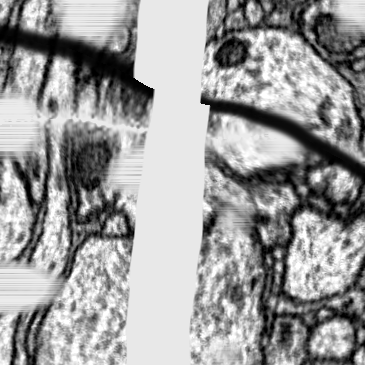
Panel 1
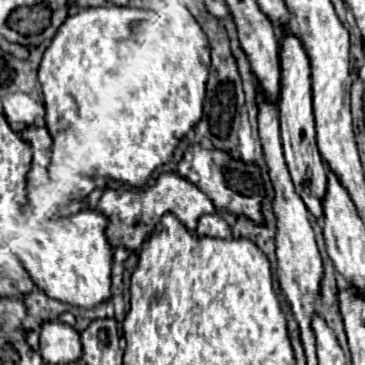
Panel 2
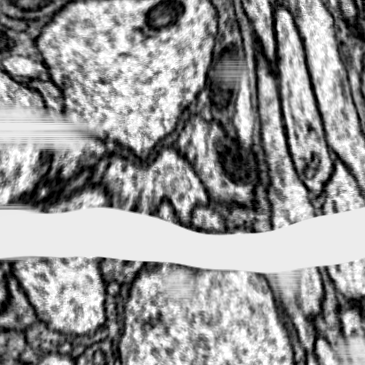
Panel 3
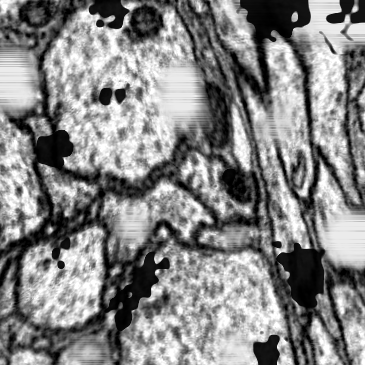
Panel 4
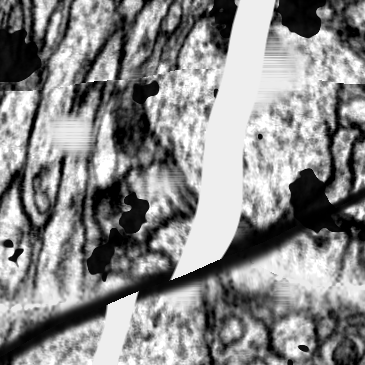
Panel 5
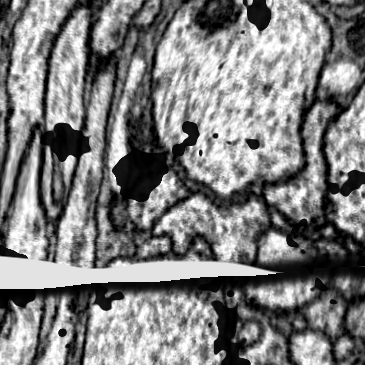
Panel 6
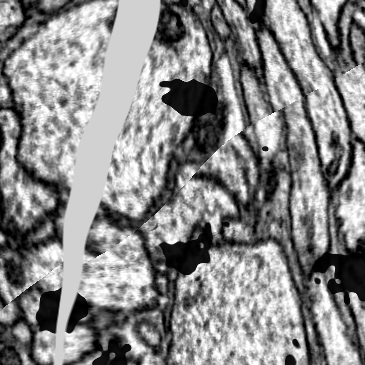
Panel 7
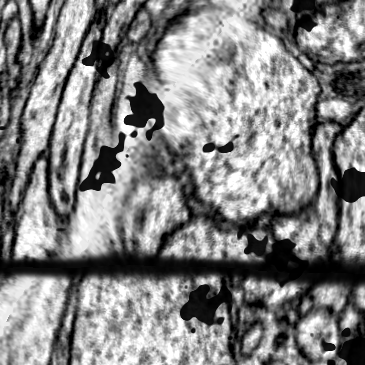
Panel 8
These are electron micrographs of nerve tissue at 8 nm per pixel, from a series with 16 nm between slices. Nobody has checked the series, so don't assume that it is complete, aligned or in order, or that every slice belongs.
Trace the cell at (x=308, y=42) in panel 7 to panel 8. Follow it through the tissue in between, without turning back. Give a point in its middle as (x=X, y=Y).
(x=74, y=20)

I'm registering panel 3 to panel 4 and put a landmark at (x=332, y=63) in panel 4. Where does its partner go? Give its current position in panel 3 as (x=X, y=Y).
(x=322, y=36)

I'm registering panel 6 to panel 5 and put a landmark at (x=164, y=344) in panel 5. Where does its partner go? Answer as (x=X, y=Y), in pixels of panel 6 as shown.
(x=189, y=347)

